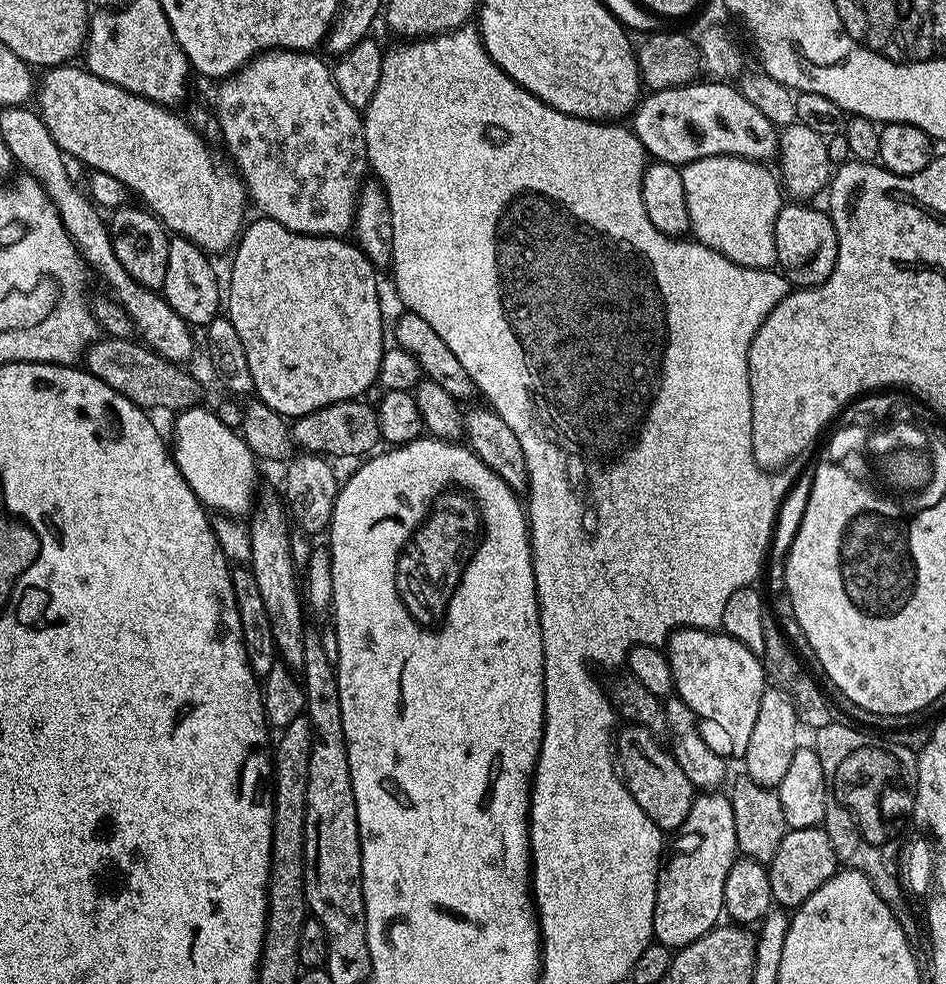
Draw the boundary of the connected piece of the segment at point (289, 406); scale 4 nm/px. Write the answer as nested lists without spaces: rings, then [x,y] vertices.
[[[256,218],[249,223],[240,234],[235,245],[236,257],[232,260],[232,277],[226,280],[226,317],[234,324],[238,338],[246,350],[246,362],[250,364],[255,395],[266,406],[270,406],[280,416],[295,418],[305,416],[319,408],[330,406],[334,402],[355,400],[363,397],[364,391],[371,384],[375,385],[380,378],[380,363],[384,357],[386,341],[384,341],[384,312],[380,309],[380,292],[376,289],[378,269],[368,261],[368,256],[355,243],[335,236],[307,236],[301,232],[290,230],[278,222],[267,218]]]

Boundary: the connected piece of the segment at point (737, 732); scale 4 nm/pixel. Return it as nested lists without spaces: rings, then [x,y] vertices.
[[[677,628],[666,641],[666,651],[670,662],[670,670],[674,670],[675,695],[680,696],[682,702],[686,702],[686,706],[690,706],[690,710],[694,710],[694,714],[700,719],[700,733],[706,742],[706,746],[710,746],[710,750],[714,750],[714,754],[725,758],[731,758],[731,756],[743,758],[746,754],[746,746],[750,746],[750,733],[754,730],[754,721],[758,718],[758,702],[762,702],[762,694],[766,687],[761,657],[755,656],[750,650],[746,650],[746,646],[742,646],[742,642],[730,638],[723,630],[709,630],[707,628]]]

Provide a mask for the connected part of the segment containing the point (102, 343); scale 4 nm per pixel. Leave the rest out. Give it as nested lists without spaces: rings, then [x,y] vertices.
[[[98,338],[90,345],[84,355],[84,366],[90,375],[106,382],[118,394],[130,398],[140,408],[165,408],[171,414],[179,414],[186,408],[197,407],[200,400],[200,384],[181,365],[162,358],[147,344],[135,339]]]

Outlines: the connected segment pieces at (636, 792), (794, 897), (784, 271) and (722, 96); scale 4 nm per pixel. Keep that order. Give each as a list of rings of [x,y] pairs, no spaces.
[[[628,726],[628,729],[624,733],[622,732],[619,733],[614,752],[618,757],[618,771],[624,783],[627,784],[634,802],[638,802],[638,806],[642,806],[642,810],[646,810],[646,814],[656,823],[661,832],[675,833],[676,829],[682,826],[682,822],[686,822],[686,814],[690,814],[690,806],[694,799],[694,789],[690,778],[686,778],[686,774],[682,774],[682,766],[678,766],[671,751],[665,745],[664,748],[660,745],[661,741],[650,729]]]
[[[823,827],[793,828],[785,831],[782,843],[778,845],[778,854],[767,864],[770,890],[773,901],[781,909],[795,910],[799,908],[814,890],[835,876],[838,871],[838,861],[831,840]]]
[[[788,202],[783,205],[774,226],[774,243],[777,247],[776,264],[780,275],[796,288],[813,288],[834,270],[838,258],[838,234],[827,211],[811,208],[808,202]]]
[[[728,82],[700,83],[683,84],[677,88],[658,88],[649,91],[637,103],[630,116],[630,127],[638,142],[642,142],[645,153],[656,160],[677,166],[718,155],[740,156],[743,159],[761,162],[775,161],[780,150],[780,132],[777,126],[753,103],[746,100],[739,87],[732,85],[731,88],[728,85],[731,83]]]

